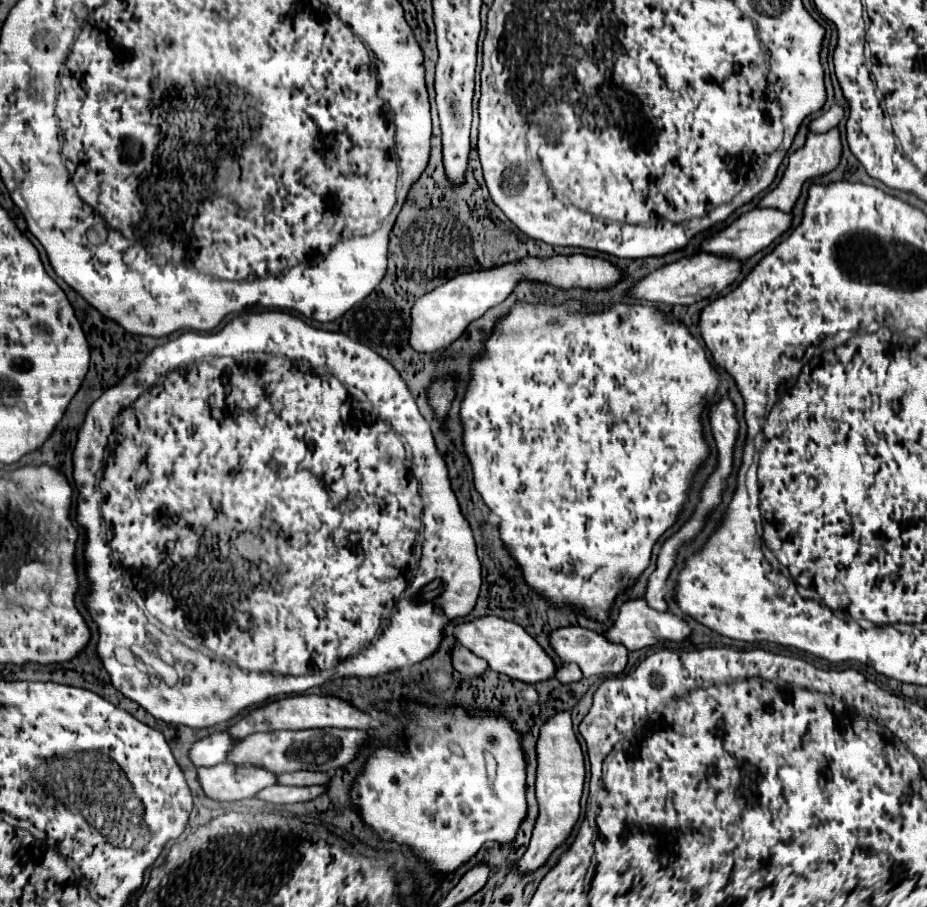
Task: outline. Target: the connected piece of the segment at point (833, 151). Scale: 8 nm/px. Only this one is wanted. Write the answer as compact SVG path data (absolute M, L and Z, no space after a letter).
M830 130L826 134L808 134L806 138L806 144L792 152L790 154L790 162L784 170L784 176L782 180L778 182L778 186L774 190L770 190L758 204L756 208L776 208L776 210L782 210L782 212L790 212L796 198L800 196L800 190L802 190L802 184L814 176L820 176L820 174L826 174L830 170L834 170L840 162L840 154L842 154L842 144L840 144L840 134L838 130Z

